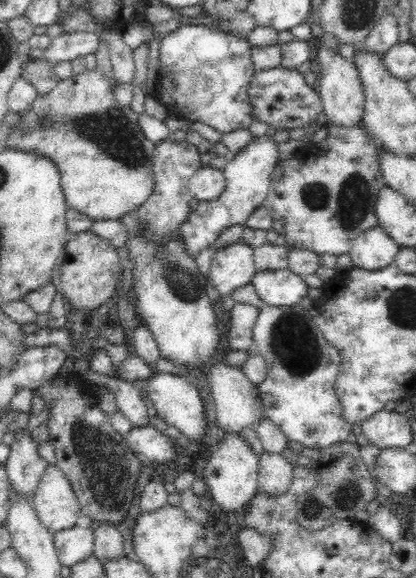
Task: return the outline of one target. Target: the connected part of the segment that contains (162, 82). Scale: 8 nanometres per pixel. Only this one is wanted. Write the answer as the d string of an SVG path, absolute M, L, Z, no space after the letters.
M181 24L172 33L166 33L166 37L160 42L157 84L150 95L166 108L170 116L183 118L189 122L200 121L223 134L234 130L249 129L252 104L248 99L248 85L252 81L254 69L250 47L249 42L237 39L237 35L230 35L223 29Z

